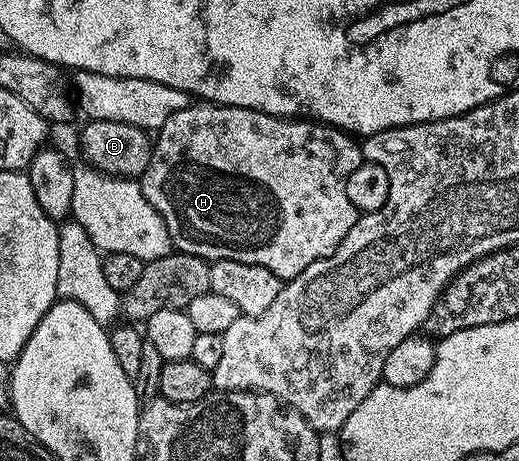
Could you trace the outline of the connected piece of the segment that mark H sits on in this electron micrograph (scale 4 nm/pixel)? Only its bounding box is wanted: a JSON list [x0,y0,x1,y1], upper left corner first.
[139,103,362,282]

